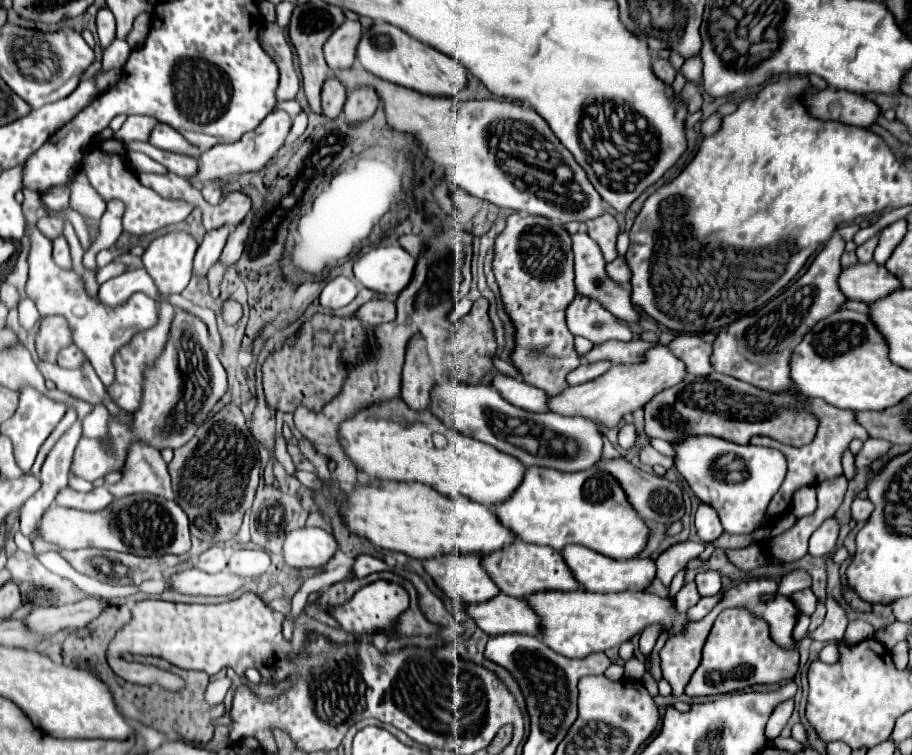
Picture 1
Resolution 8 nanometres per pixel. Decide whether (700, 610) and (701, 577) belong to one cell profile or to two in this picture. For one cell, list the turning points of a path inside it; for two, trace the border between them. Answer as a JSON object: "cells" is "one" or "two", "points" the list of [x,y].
{"cells":"two","points":[[701,597],[710,597],[716,595],[721,589],[725,588]]}

